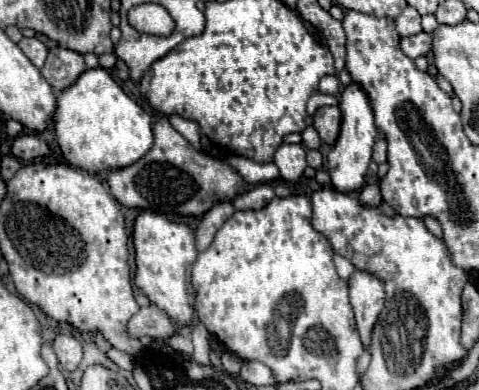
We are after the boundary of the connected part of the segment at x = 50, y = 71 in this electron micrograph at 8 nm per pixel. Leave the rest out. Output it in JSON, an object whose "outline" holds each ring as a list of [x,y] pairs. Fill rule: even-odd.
{"outline":[[[54,47],[48,51],[48,59],[42,67],[42,77],[52,85],[52,89],[58,93],[72,85],[78,75],[86,69],[84,57],[72,49]]]}

